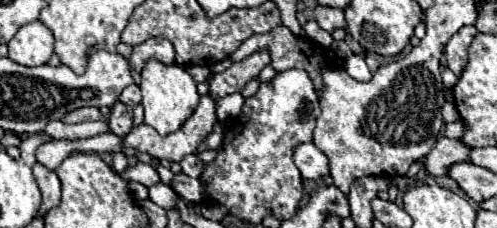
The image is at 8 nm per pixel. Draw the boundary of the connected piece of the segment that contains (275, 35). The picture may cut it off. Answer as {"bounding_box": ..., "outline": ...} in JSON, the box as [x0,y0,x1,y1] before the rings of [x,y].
{"bounding_box":[230,25,342,91],"outline":[[[278,25],[276,29],[272,29],[272,31],[268,31],[268,33],[260,33],[260,35],[248,37],[248,39],[230,55],[230,61],[242,61],[242,59],[246,59],[248,55],[252,55],[252,53],[256,53],[256,51],[264,51],[264,49],[270,53],[270,59],[272,59],[270,65],[274,67],[274,71],[280,73],[280,71],[286,71],[286,69],[304,69],[304,71],[310,75],[316,91],[322,91],[322,87],[324,87],[324,81],[322,81],[322,71],[324,71],[324,69],[338,69],[338,67],[342,67],[340,59],[332,57],[332,55],[328,53],[328,49],[320,47],[318,43],[310,41],[308,37],[298,37],[298,35],[294,35],[286,25]]]}

